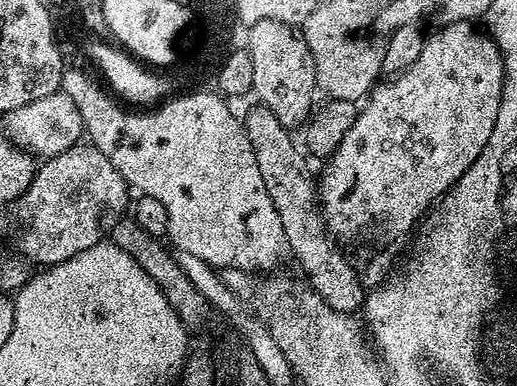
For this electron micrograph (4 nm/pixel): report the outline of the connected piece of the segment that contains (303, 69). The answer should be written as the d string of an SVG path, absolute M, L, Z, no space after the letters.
M259 21L250 26L247 33L249 33L247 50L253 70L252 94L258 95L259 103L271 109L284 127L300 128L314 110L313 91L318 90L317 66L307 41L292 26L279 21Z

